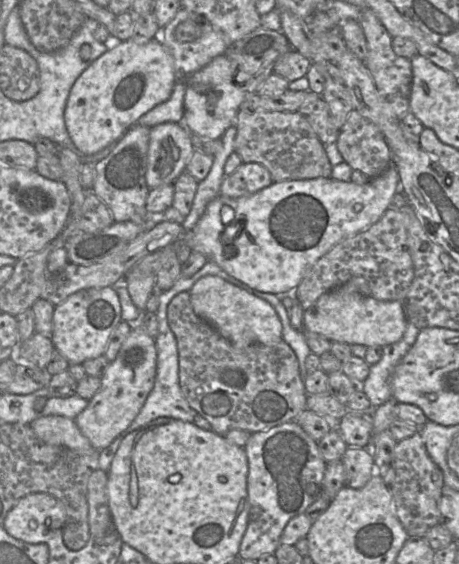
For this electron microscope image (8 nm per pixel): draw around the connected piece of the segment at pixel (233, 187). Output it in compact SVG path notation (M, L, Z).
M241 163L232 174L225 176L220 195L240 198L252 195L273 183L268 169L259 163Z

